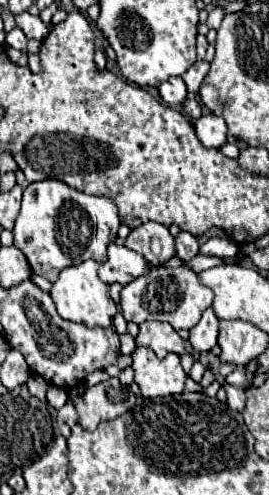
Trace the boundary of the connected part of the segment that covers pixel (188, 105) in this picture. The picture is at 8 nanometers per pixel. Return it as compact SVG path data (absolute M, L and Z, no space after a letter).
M187 97L187 99L183 101L183 111L185 111L187 115L191 115L193 119L199 119L199 117L201 117L201 105L199 105L199 101L197 101L195 97Z

